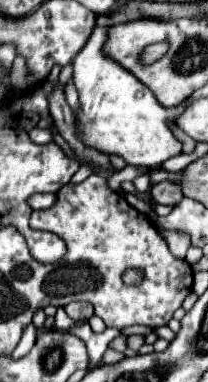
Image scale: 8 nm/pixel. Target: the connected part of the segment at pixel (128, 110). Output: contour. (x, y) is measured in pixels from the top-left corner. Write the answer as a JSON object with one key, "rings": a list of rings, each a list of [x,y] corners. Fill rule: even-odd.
{"rings":[[[95,27],[87,45],[73,61],[73,79],[79,93],[79,111],[75,113],[77,137],[83,145],[107,153],[119,155],[127,165],[157,165],[181,153],[181,143],[173,137],[169,125],[175,123],[185,103],[173,109],[165,109],[157,103],[151,91],[141,85],[129,71],[103,55],[107,39],[107,27]]]}

